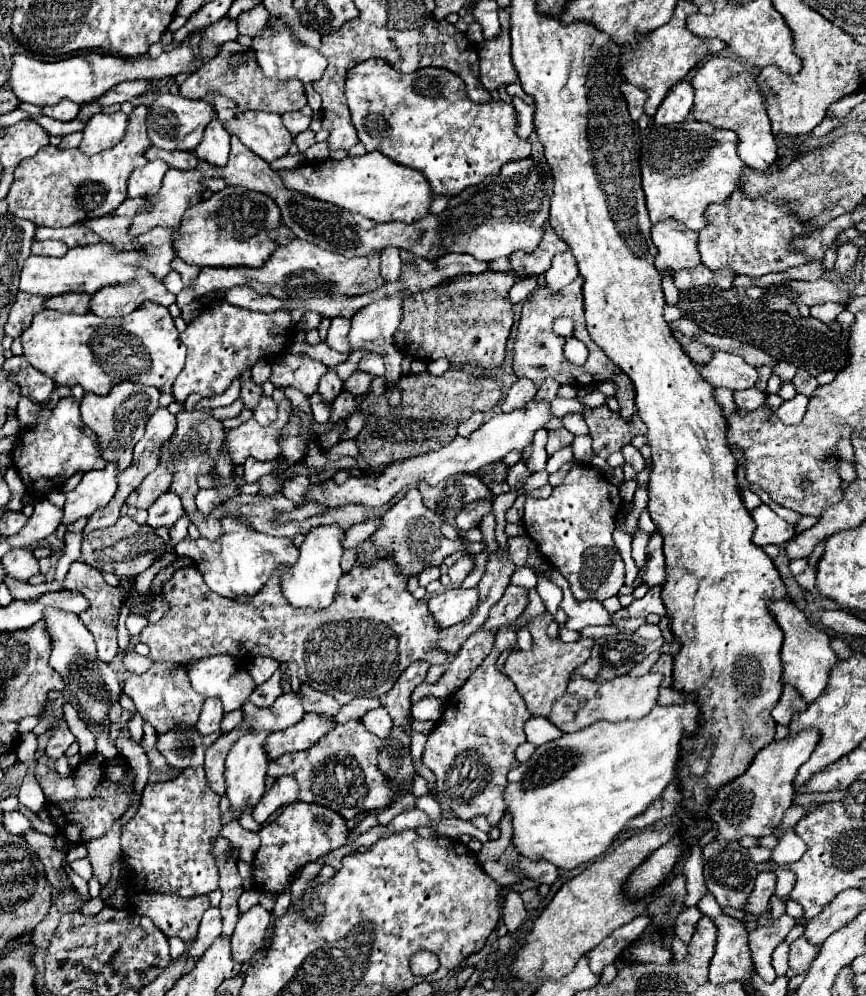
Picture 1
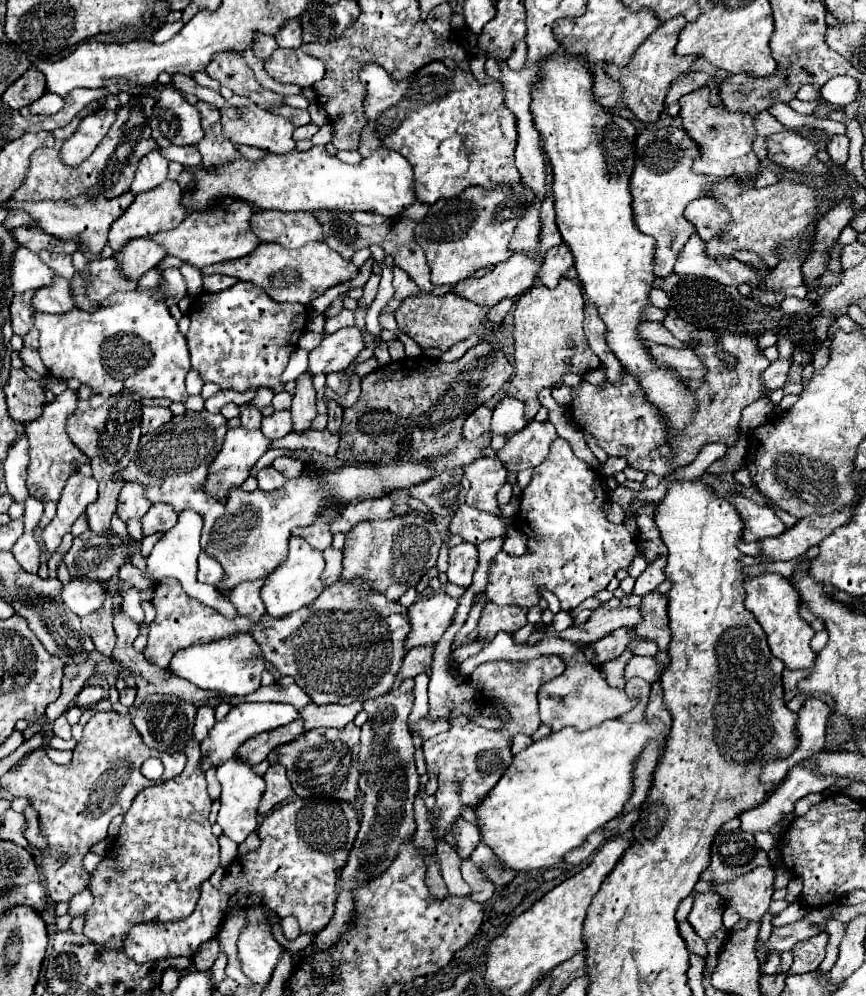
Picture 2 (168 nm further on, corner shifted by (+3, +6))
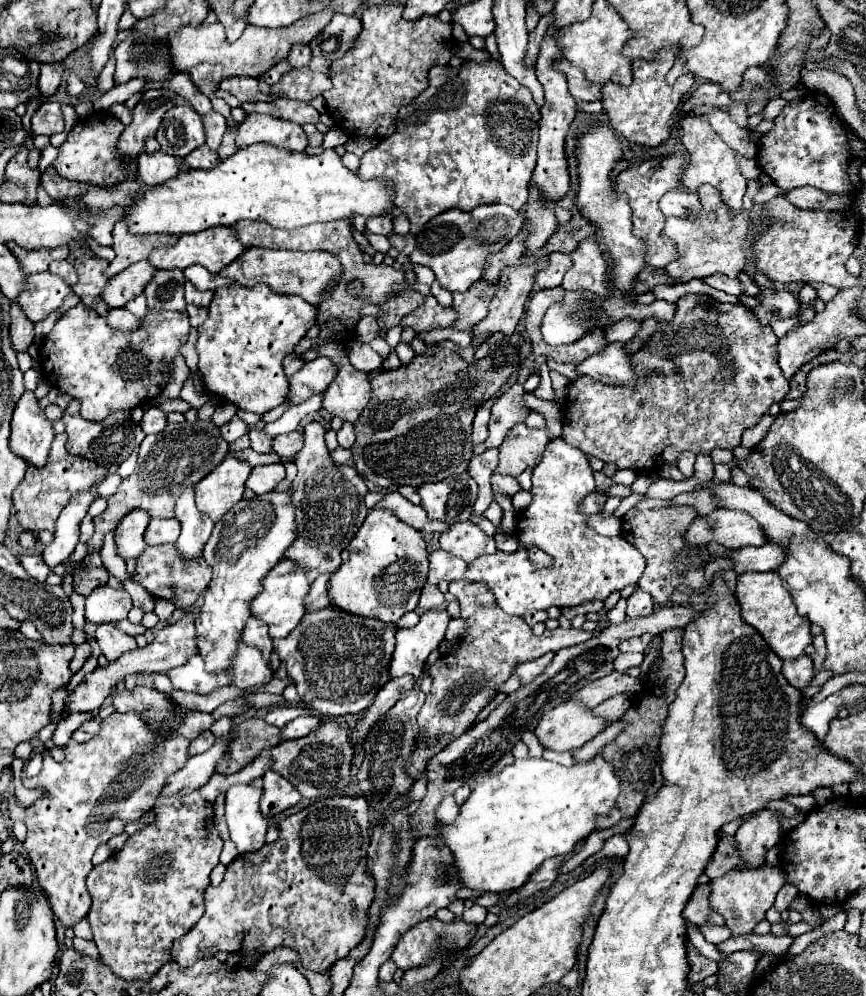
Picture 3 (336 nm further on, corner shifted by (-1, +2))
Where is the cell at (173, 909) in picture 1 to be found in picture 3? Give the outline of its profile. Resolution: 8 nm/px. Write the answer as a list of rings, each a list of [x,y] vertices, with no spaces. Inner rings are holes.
[[[332,798],[326,802],[316,802],[310,804],[308,808],[288,816],[286,820],[282,820],[278,824],[280,828],[280,836],[272,846],[262,846],[258,852],[252,854],[240,854],[226,870],[224,880],[218,886],[208,886],[206,888],[206,912],[202,916],[202,920],[192,928],[192,932],[188,932],[188,936],[182,936],[176,946],[174,946],[174,962],[178,962],[180,966],[192,966],[196,964],[196,960],[200,958],[208,958],[214,956],[216,952],[262,952],[268,954],[274,948],[292,948],[298,952],[302,964],[306,970],[314,970],[320,974],[328,976],[328,970],[332,968],[332,964],[336,964],[338,960],[346,958],[350,954],[350,950],[354,950],[366,936],[366,928],[368,928],[368,908],[374,900],[374,878],[370,874],[366,874],[366,860],[368,860],[368,846],[370,846],[370,836],[372,836],[372,824],[370,824],[370,808],[368,802],[364,798]]]

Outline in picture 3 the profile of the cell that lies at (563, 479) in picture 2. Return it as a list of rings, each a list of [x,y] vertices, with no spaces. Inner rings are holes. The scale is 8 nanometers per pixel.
[[[560,438],[550,442],[544,450],[540,464],[534,468],[530,492],[532,492],[532,504],[518,516],[518,526],[516,526],[518,550],[513,554],[496,551],[494,554],[482,555],[470,564],[464,576],[466,580],[486,582],[492,588],[492,592],[496,594],[498,606],[506,614],[522,616],[526,610],[547,610],[550,606],[564,608],[564,606],[578,606],[586,600],[606,600],[612,592],[620,592],[622,588],[634,586],[638,582],[640,574],[644,572],[644,556],[640,556],[640,552],[632,544],[628,544],[622,536],[606,538],[606,536],[596,534],[592,528],[584,524],[584,514],[576,510],[582,498],[594,492],[594,472],[584,452],[568,446]],[[530,544],[546,550],[554,558],[554,566],[544,568],[544,570],[534,568],[524,550]]]

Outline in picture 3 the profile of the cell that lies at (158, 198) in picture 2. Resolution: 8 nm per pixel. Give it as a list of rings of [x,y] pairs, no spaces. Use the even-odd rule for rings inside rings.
[[[124,220],[114,224],[112,230],[114,236],[114,252],[116,258],[110,262],[110,268],[104,272],[106,278],[112,278],[114,274],[122,272],[124,268],[128,268],[134,262],[146,260],[148,254],[158,248],[158,246],[170,246],[178,242],[178,236],[168,236],[168,234],[156,234],[156,236],[132,236],[124,224]]]

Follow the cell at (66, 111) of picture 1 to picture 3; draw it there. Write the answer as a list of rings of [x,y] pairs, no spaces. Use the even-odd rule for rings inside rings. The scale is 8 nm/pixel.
[[[44,102],[32,116],[32,132],[52,136],[64,130],[62,106],[58,102]]]

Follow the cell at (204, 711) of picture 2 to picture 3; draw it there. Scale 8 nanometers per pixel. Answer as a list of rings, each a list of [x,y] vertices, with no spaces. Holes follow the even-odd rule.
[[[206,730],[204,734],[200,734],[200,736],[190,744],[190,748],[188,748],[188,756],[196,756],[196,754],[206,752],[214,742],[216,742],[216,736],[214,736],[210,730]]]

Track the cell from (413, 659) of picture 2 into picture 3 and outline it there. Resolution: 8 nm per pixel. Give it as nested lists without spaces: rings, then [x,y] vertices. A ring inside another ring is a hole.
[[[400,676],[396,680],[386,682],[380,692],[376,694],[376,700],[372,702],[372,706],[364,712],[364,716],[358,720],[358,724],[354,726],[352,734],[350,734],[350,744],[356,748],[358,744],[362,744],[368,736],[368,732],[372,730],[372,726],[380,720],[380,716],[384,716],[400,698],[400,694],[404,690],[412,690],[414,686],[414,678],[412,676]]]

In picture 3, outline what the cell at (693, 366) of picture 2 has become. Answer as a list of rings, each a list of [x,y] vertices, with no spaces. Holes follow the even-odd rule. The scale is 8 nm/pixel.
[[[608,344],[602,352],[586,358],[576,366],[578,376],[590,376],[602,384],[636,384],[636,374],[632,372],[630,354],[624,350],[624,344]]]

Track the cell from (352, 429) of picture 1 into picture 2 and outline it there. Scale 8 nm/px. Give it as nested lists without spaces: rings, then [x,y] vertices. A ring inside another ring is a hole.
[[[304,430],[304,432],[290,432],[288,436],[274,440],[274,448],[290,448],[290,450],[302,450],[310,448],[324,456],[336,456],[340,442],[340,432],[326,430]]]

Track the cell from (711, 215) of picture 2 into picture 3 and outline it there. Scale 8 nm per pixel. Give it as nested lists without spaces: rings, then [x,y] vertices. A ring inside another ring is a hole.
[[[670,190],[660,198],[660,210],[664,216],[676,216],[684,218],[690,212],[700,212],[700,202],[694,192],[684,192],[684,190]]]

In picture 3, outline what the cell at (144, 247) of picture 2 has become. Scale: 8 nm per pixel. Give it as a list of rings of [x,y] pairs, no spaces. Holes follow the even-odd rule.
[[[146,260],[132,264],[124,272],[112,276],[100,296],[110,308],[124,308],[126,302],[144,292],[144,284],[148,284],[154,272],[156,270]]]

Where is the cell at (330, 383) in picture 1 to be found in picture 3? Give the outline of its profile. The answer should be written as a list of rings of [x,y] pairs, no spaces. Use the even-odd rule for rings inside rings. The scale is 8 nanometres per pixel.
[[[344,422],[342,430],[338,432],[338,442],[340,442],[340,446],[342,446],[342,448],[350,448],[350,446],[354,444],[354,440],[356,440],[356,436],[354,436],[352,424],[350,424],[350,422]]]

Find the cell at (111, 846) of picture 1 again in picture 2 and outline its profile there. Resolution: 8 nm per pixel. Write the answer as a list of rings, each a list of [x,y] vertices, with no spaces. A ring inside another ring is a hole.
[[[86,888],[86,890],[82,890],[82,892],[78,892],[72,900],[70,900],[70,914],[72,916],[78,916],[78,914],[84,914],[88,908],[90,908],[90,904],[92,904],[92,892],[90,892],[90,888]]]

